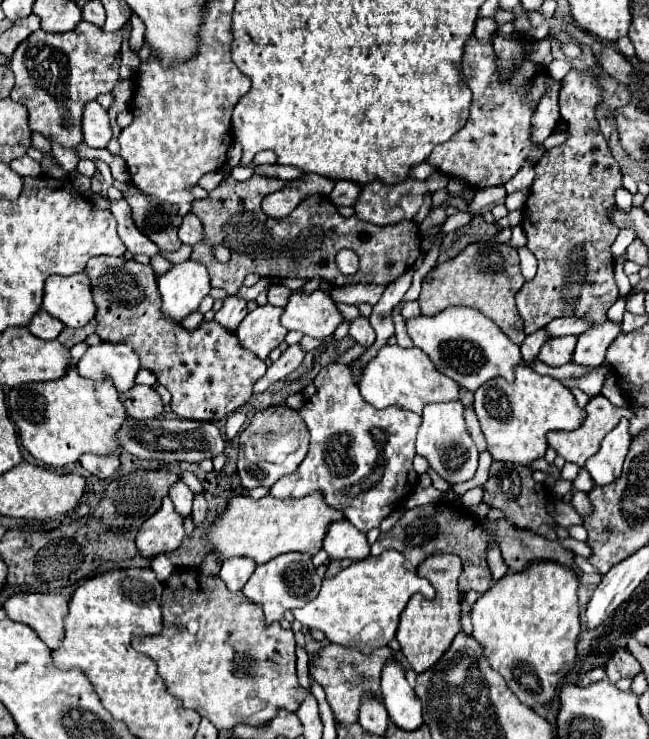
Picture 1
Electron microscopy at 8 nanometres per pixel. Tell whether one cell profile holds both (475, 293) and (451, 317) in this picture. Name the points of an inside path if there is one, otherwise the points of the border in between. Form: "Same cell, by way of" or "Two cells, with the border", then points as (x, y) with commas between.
Two cells, with the border (422, 314), (433, 316), (452, 306), (472, 307), (483, 313), (491, 321), (494, 321), (503, 330), (503, 333), (511, 338), (513, 343), (520, 346)

